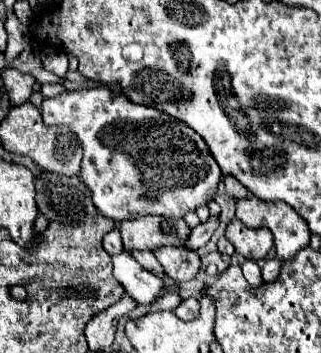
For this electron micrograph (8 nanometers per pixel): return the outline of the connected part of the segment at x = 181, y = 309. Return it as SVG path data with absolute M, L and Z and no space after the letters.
M186 299L186 305L178 305L174 311L180 319L196 319L200 313L200 303L198 299Z

